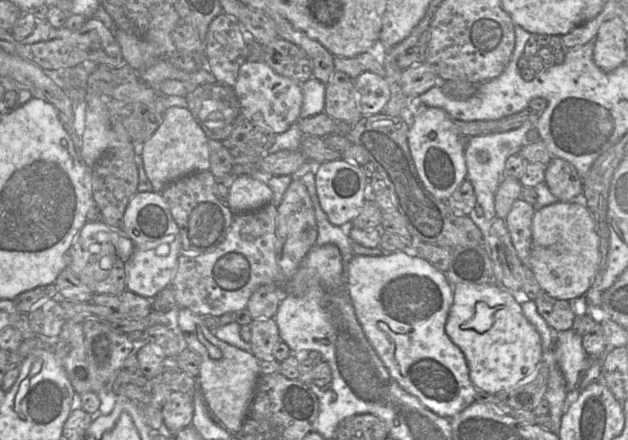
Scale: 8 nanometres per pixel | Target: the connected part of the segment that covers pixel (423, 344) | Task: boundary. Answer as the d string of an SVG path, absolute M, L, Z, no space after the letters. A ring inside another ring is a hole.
M404 251L391 252L385 256L354 255L349 262L346 273L346 292L354 307L356 317L367 340L387 367L390 375L403 389L415 396L425 407L445 418L453 417L472 404L475 401L477 391L470 380L469 368L463 352L453 343L445 331L445 324L454 300L453 288L444 272L434 267L428 260L422 257L410 256Z

